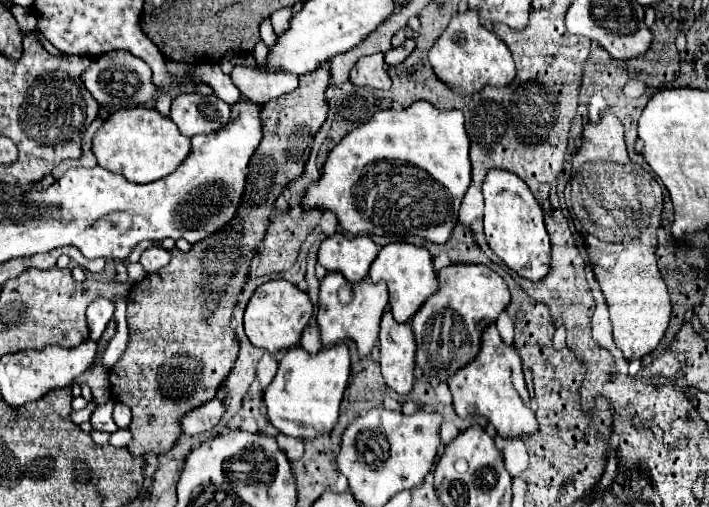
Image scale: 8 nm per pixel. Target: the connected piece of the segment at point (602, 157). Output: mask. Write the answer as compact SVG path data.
M602 114L598 124L588 122L584 126L582 146L572 160L564 196L606 298L614 328L614 344L626 360L640 360L660 344L672 310L666 284L656 266L656 230L662 220L662 188L642 166L628 158L624 126L614 114Z

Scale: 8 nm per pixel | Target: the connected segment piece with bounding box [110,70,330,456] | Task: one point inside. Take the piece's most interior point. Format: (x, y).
(181, 347)

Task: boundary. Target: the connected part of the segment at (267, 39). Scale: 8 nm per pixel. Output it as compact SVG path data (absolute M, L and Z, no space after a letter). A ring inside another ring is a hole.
M270 19L264 20L261 25L260 25L260 36L262 41L269 47L271 48L276 40L277 36L274 32L274 29L272 27L272 24L270 22Z

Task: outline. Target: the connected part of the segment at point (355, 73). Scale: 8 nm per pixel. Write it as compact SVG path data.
M378 52L378 54L372 54L372 56L360 58L350 72L350 82L356 84L356 86L372 86L372 88L388 90L390 78L388 78L388 72L386 72L384 54Z

